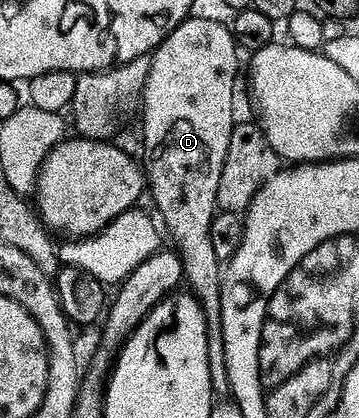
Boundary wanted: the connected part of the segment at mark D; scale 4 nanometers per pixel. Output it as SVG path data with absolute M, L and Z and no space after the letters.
M189 18L186 20L185 23L181 23L170 36L159 45L158 50L154 52L152 58L150 59L151 63L151 71L148 73L147 85L143 91L143 107L142 107L142 121L144 124L144 132L146 131L146 147L150 150L150 159L151 163L148 164L148 187L149 190L153 193L154 190L154 203L158 206L158 211L162 214L162 219L166 222L165 230L168 232L170 230L170 235L174 238L173 246L177 248L180 252L182 257L182 269L184 272L184 279L185 282L188 284L190 283L189 290L192 292L195 299L198 300L199 303L202 305L202 312L206 315L206 324L208 325L208 365L210 366L210 376L212 377L212 389L214 390L214 398L218 401L226 401L231 398L232 392L230 389L230 378L228 377L228 353L224 349L224 325L222 324L222 289L224 286L224 263L217 259L216 252L212 249L212 225L216 215L219 214L218 209L218 190L220 189L220 173L224 173L224 161L228 157L228 145L232 142L232 133L234 132L234 128L236 126L236 118L234 119L234 90L238 87L238 55L240 55L240 48L238 46L238 42L234 37L234 32L231 30L229 26L225 23L217 23L216 21L206 21L206 20L198 20L196 18Z

